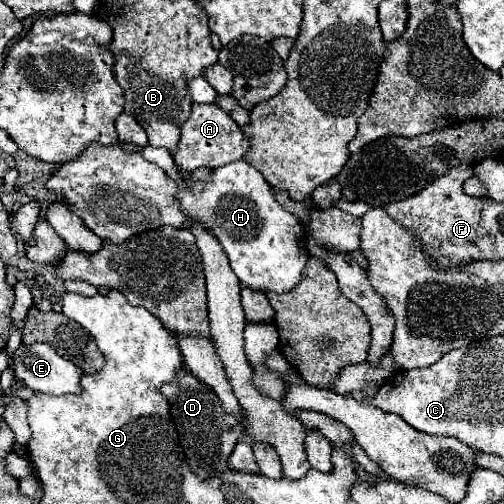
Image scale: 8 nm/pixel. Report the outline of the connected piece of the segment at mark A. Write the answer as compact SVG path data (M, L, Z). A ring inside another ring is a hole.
M193 104L191 116L181 126L179 146L171 156L179 170L193 172L197 168L215 170L229 162L241 160L245 150L249 150L249 140L225 110L221 110L217 104Z

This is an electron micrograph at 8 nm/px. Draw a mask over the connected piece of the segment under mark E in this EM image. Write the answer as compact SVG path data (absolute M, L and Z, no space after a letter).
M21 344L13 352L13 372L23 384L43 394L79 394L81 392L81 368L61 358L49 344Z

